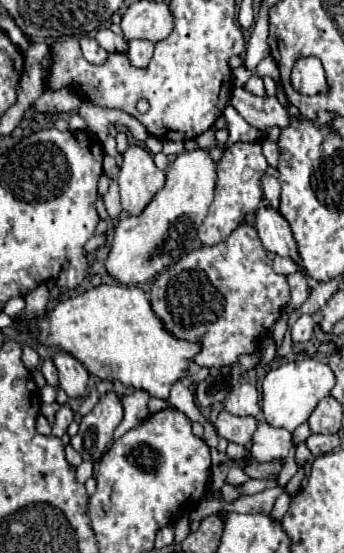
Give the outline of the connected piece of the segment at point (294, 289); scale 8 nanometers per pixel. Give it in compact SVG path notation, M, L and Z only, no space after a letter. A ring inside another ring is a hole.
M301 272L295 274L287 274L287 284L291 288L291 300L287 304L287 308L301 308L301 304L307 300L309 296L309 286L307 280Z

